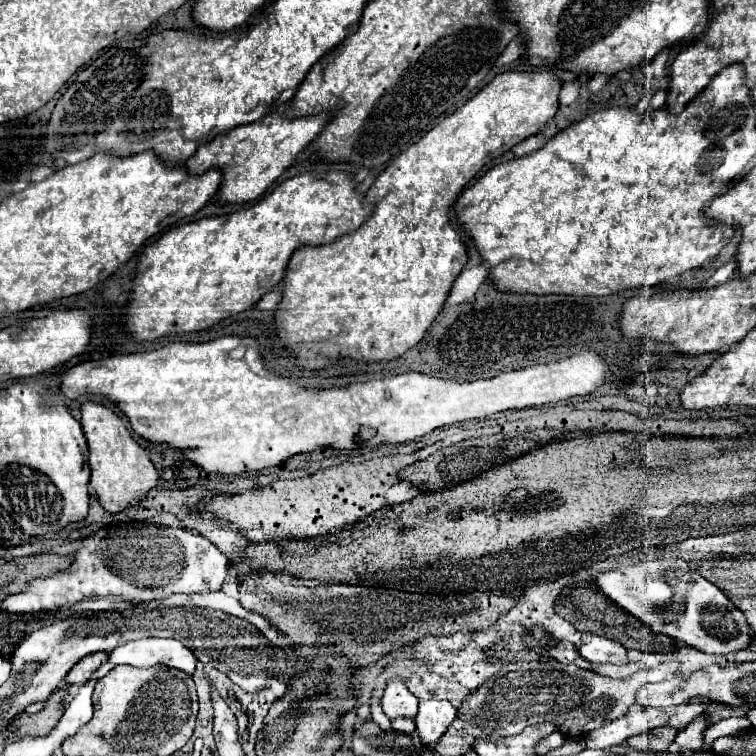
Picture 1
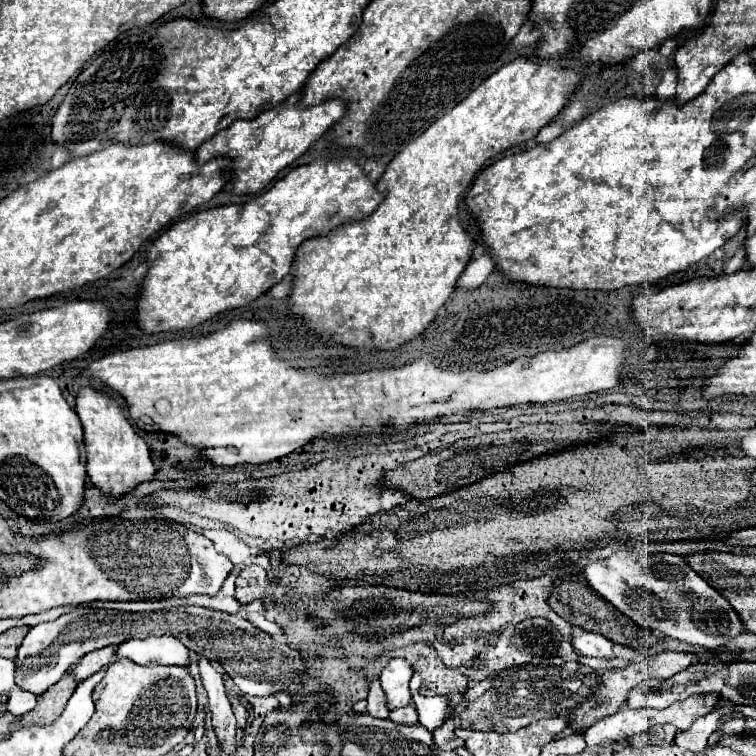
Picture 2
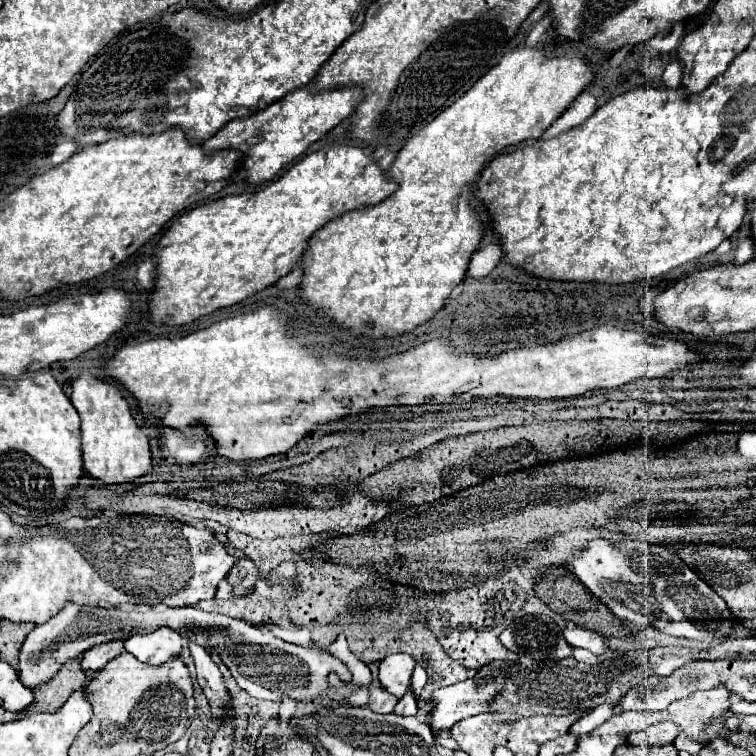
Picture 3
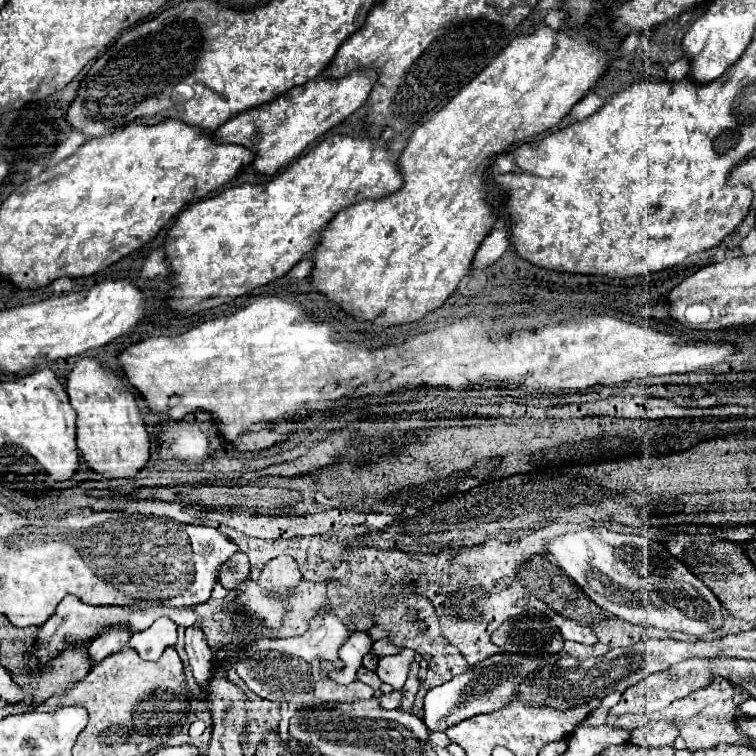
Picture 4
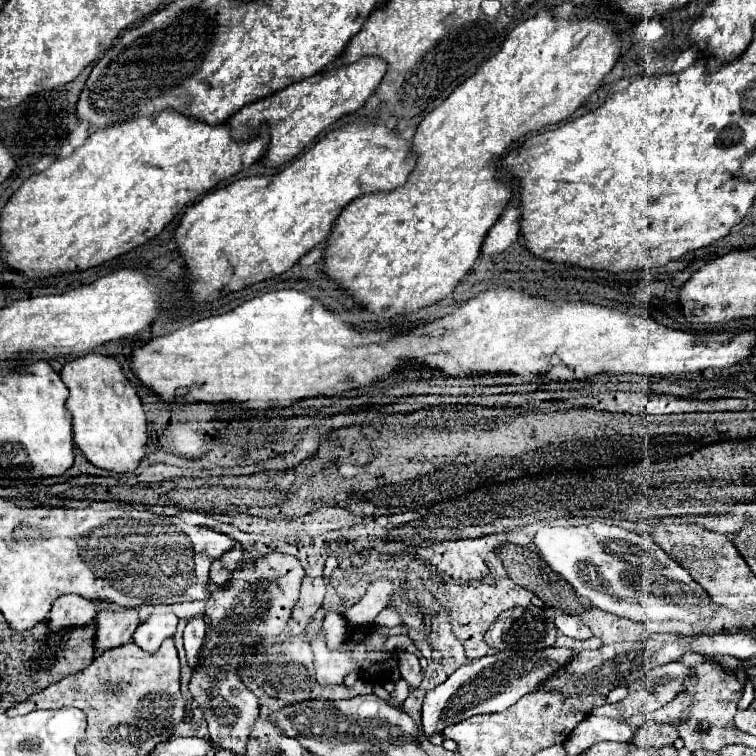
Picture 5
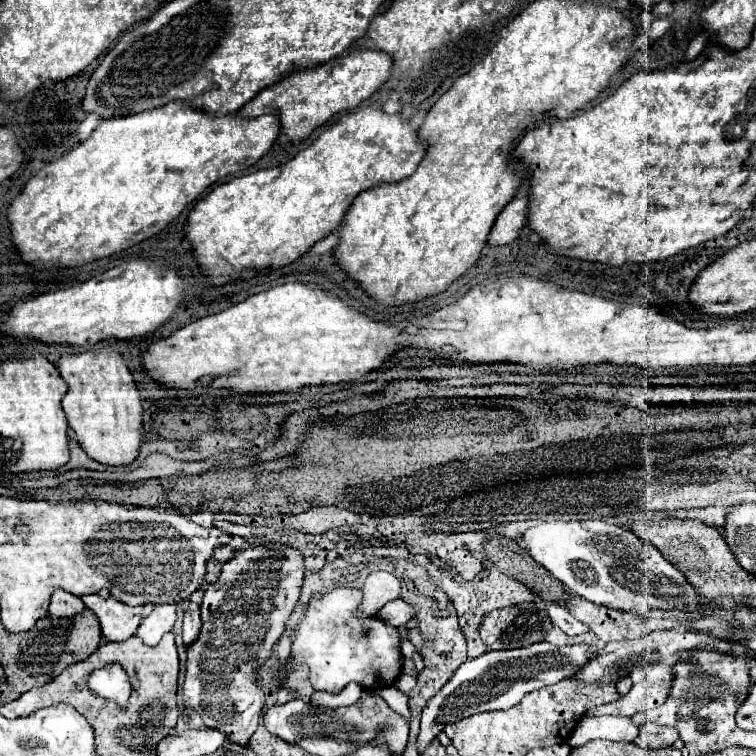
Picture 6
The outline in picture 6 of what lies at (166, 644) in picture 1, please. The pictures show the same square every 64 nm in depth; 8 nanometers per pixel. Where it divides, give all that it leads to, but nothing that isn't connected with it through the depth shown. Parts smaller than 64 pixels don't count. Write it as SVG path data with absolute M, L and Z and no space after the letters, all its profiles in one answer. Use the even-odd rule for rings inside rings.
M158 604L154 606L154 610L142 620L140 628L136 630L136 634L148 644L148 646L156 646L162 638L162 634L170 632L172 626L176 622L176 606L174 604Z

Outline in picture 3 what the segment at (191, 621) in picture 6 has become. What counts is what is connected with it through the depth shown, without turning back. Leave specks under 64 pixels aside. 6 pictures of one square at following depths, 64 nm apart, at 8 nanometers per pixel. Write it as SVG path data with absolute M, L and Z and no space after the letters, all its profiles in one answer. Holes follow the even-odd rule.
M188 640L188 648L196 666L196 680L200 684L200 688L204 690L206 698L210 700L210 708L212 708L212 716L214 718L222 718L224 716L224 708L228 706L228 690L224 686L224 678L222 672L218 670L218 666L214 664L212 656L208 654L208 650L200 644L196 644L194 640Z

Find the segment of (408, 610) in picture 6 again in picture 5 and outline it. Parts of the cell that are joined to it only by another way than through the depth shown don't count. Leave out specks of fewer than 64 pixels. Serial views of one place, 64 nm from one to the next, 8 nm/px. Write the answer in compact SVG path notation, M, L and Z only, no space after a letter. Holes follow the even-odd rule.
M386 606L386 608L376 616L376 620L374 620L374 624L389 628L399 626L402 622L402 614L400 614L396 608L392 608L392 606Z

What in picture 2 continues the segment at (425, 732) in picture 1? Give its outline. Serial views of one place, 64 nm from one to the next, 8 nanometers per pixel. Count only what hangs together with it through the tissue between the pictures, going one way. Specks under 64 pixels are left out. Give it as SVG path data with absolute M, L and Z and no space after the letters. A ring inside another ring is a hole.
M416 671L410 679L412 700L414 700L416 710L418 710L418 722L432 732L434 728L444 724L446 714L448 714L448 700L446 698L426 698L426 696L422 696L420 686L422 686L422 676L420 672Z

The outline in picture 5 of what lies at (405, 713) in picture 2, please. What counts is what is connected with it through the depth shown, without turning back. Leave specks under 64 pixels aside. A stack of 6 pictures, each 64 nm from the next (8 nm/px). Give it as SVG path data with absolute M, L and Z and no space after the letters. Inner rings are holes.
M396 652L398 656L398 670L400 674L410 682L410 688L416 688L422 680L422 672L420 672L420 664L418 664L418 656L410 654L410 652Z

